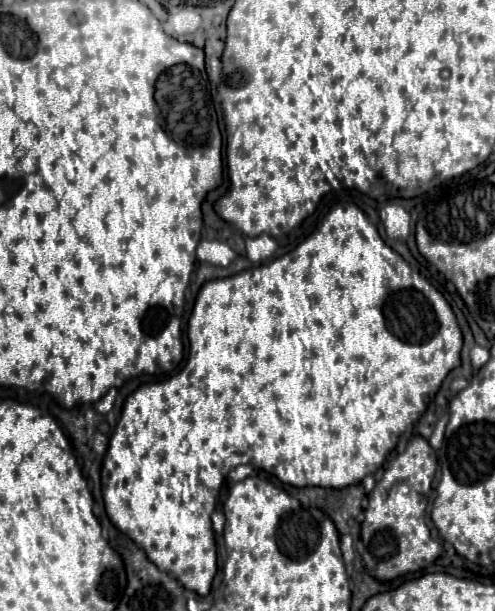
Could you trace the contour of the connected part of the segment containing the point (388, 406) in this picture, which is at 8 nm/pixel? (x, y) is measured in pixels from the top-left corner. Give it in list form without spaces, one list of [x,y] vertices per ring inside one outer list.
[[[352,203],[334,205],[318,229],[294,251],[256,269],[246,269],[226,279],[206,281],[198,291],[188,321],[188,341],[188,361],[180,373],[160,383],[140,385],[128,395],[122,415],[110,437],[100,475],[106,513],[114,527],[128,535],[140,549],[144,549],[148,559],[152,559],[160,571],[172,573],[186,589],[198,595],[208,595],[216,575],[216,544],[210,515],[215,511],[220,485],[234,467],[242,463],[254,463],[256,467],[270,469],[282,483],[294,487],[346,487],[360,483],[366,475],[374,473],[380,463],[386,461],[386,455],[396,447],[396,441],[408,423],[414,423],[424,413],[428,401],[436,395],[448,371],[460,365],[462,349],[462,333],[446,299],[420,272],[410,269],[408,263],[382,241],[376,225],[370,223],[370,219]]]

